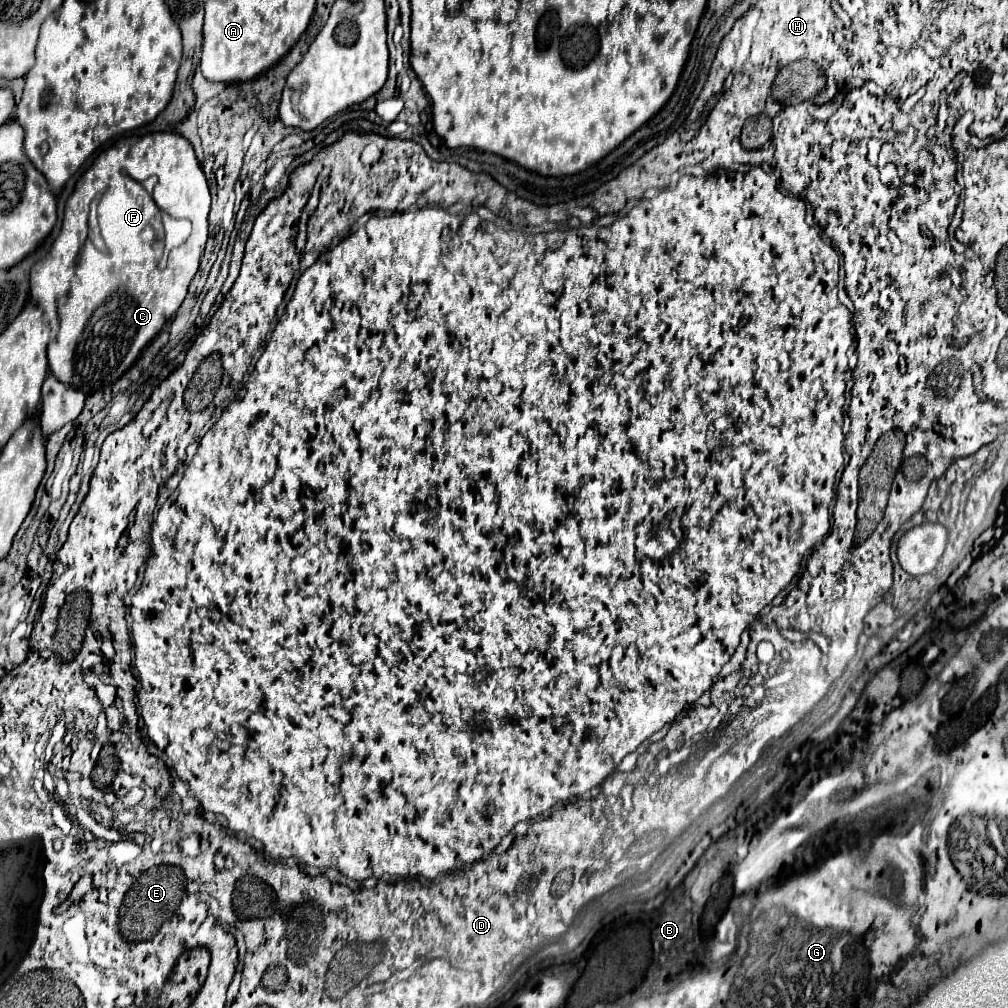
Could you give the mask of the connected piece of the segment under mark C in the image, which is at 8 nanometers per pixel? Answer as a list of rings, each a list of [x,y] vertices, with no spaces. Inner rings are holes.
[[[166,131],[166,132],[155,132],[155,133],[147,134],[144,136],[127,136],[127,137],[121,138],[116,143],[117,144],[114,144],[108,149],[104,150],[100,154],[100,156],[97,158],[97,160],[94,162],[94,164],[81,176],[81,178],[79,178],[79,180],[77,180],[77,183],[75,185],[75,190],[73,190],[73,194],[69,196],[69,200],[67,200],[67,203],[65,206],[65,218],[63,218],[63,226],[61,226],[61,232],[59,232],[59,236],[55,238],[55,242],[53,242],[53,246],[51,246],[51,250],[49,250],[49,254],[47,254],[47,256],[45,256],[43,260],[39,260],[39,262],[37,262],[35,266],[33,266],[33,268],[35,268],[35,274],[37,274],[37,270],[39,270],[39,264],[41,264],[41,282],[37,282],[37,280],[35,280],[35,284],[41,284],[41,286],[39,286],[39,288],[41,288],[41,290],[39,290],[39,294],[41,294],[41,304],[55,304],[55,316],[59,316],[59,326],[57,326],[57,328],[53,330],[53,336],[51,336],[51,340],[49,340],[49,370],[51,370],[51,374],[53,374],[55,378],[59,378],[59,380],[63,380],[63,382],[65,382],[65,384],[69,384],[71,388],[79,388],[79,390],[81,390],[81,392],[85,392],[85,394],[91,394],[91,392],[99,392],[99,390],[103,390],[103,388],[107,388],[107,386],[111,386],[111,384],[115,384],[115,382],[117,382],[117,380],[119,380],[119,378],[121,378],[121,376],[123,376],[123,374],[125,374],[125,372],[127,372],[127,370],[131,368],[131,364],[133,364],[133,362],[135,362],[135,360],[139,358],[139,354],[143,352],[143,348],[145,348],[145,346],[147,346],[147,344],[149,344],[149,342],[151,342],[151,340],[153,340],[153,338],[155,338],[155,336],[157,336],[157,334],[161,332],[161,328],[163,328],[163,326],[165,326],[165,324],[167,324],[167,322],[171,320],[171,316],[173,316],[173,314],[175,314],[175,312],[179,310],[179,306],[181,306],[181,302],[183,302],[183,300],[185,300],[185,296],[187,296],[187,290],[189,290],[189,284],[191,284],[191,280],[193,280],[193,276],[195,276],[195,272],[197,272],[197,268],[199,268],[199,260],[201,260],[201,254],[203,254],[203,250],[205,250],[205,242],[207,242],[207,234],[209,234],[209,230],[207,230],[207,226],[209,226],[209,222],[207,222],[207,216],[209,216],[209,208],[211,208],[211,198],[209,198],[209,184],[207,184],[207,180],[205,180],[205,174],[203,174],[203,170],[199,168],[199,162],[197,162],[197,158],[195,158],[195,150],[193,150],[193,146],[189,144],[189,140],[187,140],[187,138],[183,138],[183,136],[181,136],[181,134],[177,134],[177,132]],[[123,168],[147,168],[147,172],[155,172],[155,176],[159,178],[159,182],[157,182],[157,186],[155,186],[155,202],[159,202],[159,206],[163,208],[163,212],[165,212],[165,214],[169,214],[169,216],[173,216],[173,218],[189,218],[189,220],[193,222],[193,232],[191,232],[191,236],[189,236],[189,240],[187,240],[187,242],[185,242],[185,244],[183,244],[183,246],[179,248],[179,252],[175,252],[175,254],[177,254],[177,256],[175,256],[175,264],[173,264],[173,262],[171,262],[171,264],[167,264],[167,258],[169,254],[165,256],[165,262],[163,262],[163,257],[161,258],[161,256],[163,256],[163,251],[164,251],[164,230],[163,230],[163,246],[161,246],[161,244],[159,244],[159,246],[155,246],[153,242],[149,242],[149,244],[145,242],[143,246],[135,246],[135,248],[133,248],[133,246],[131,246],[131,248],[127,246],[127,248],[123,248],[123,250],[119,250],[119,252],[111,252],[111,250],[109,250],[109,246],[107,246],[105,250],[99,250],[99,248],[95,248],[95,246],[93,246],[93,242],[89,240],[89,236],[87,236],[87,230],[89,230],[89,224],[87,224],[87,216],[89,216],[90,204],[92,200],[94,199],[94,197],[97,197],[98,195],[100,195],[100,197],[103,198],[103,194],[105,194],[105,190],[107,190],[107,188],[111,186],[111,182],[113,182],[115,178],[121,178],[121,176],[128,176],[126,172],[123,170]]]

